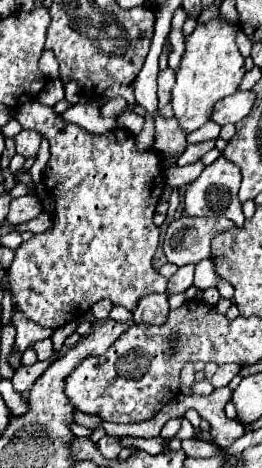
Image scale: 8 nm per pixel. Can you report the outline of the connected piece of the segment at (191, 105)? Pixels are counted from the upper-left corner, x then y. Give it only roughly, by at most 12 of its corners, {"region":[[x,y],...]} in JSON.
{"region":[[198,23],[186,39],[172,109],[184,133],[238,91],[236,25]]}

